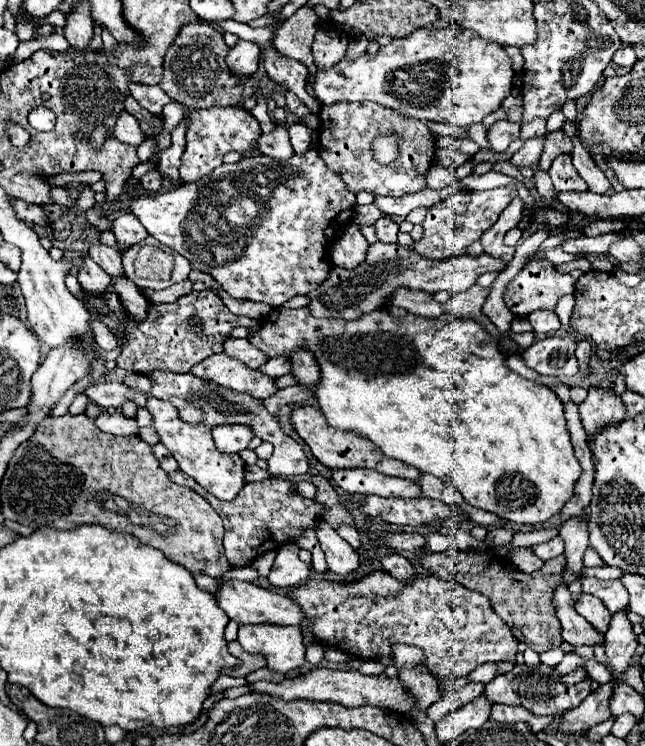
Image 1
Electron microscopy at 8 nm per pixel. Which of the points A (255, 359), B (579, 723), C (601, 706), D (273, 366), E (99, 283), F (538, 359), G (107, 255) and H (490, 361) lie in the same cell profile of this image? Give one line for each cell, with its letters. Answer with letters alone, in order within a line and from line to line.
A
B C
D
E
F
G
H

